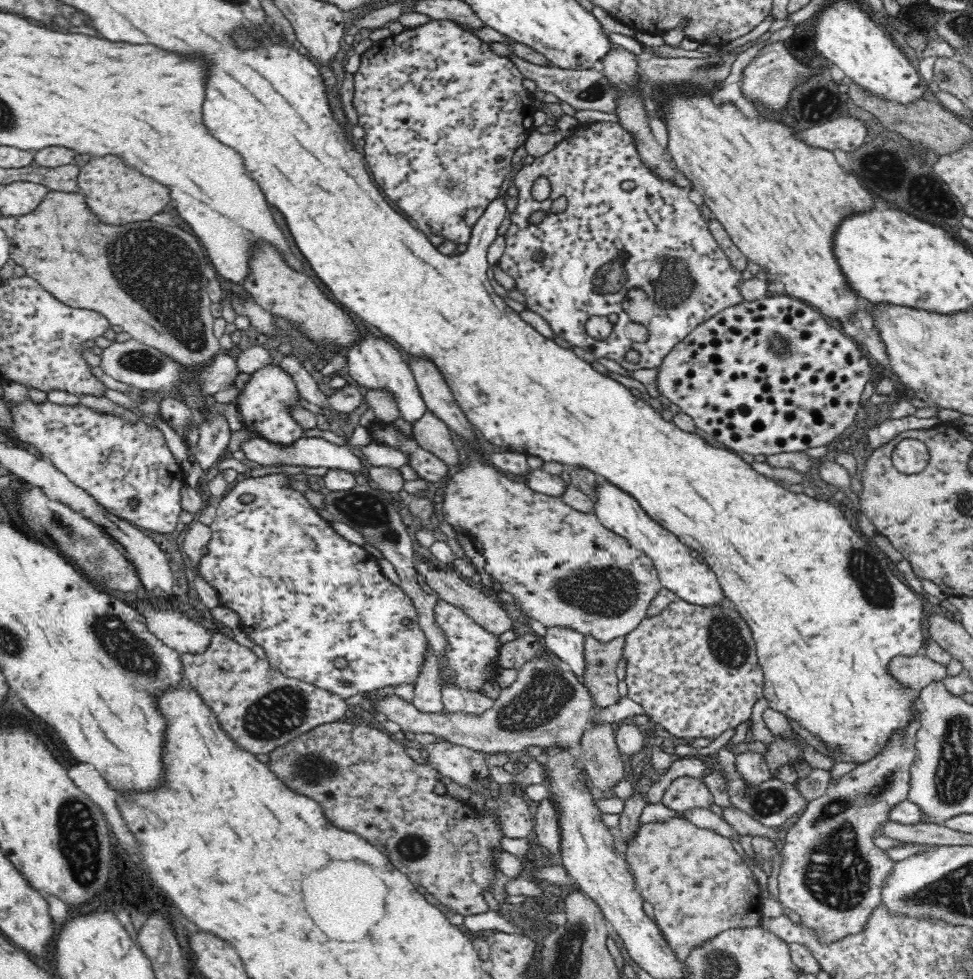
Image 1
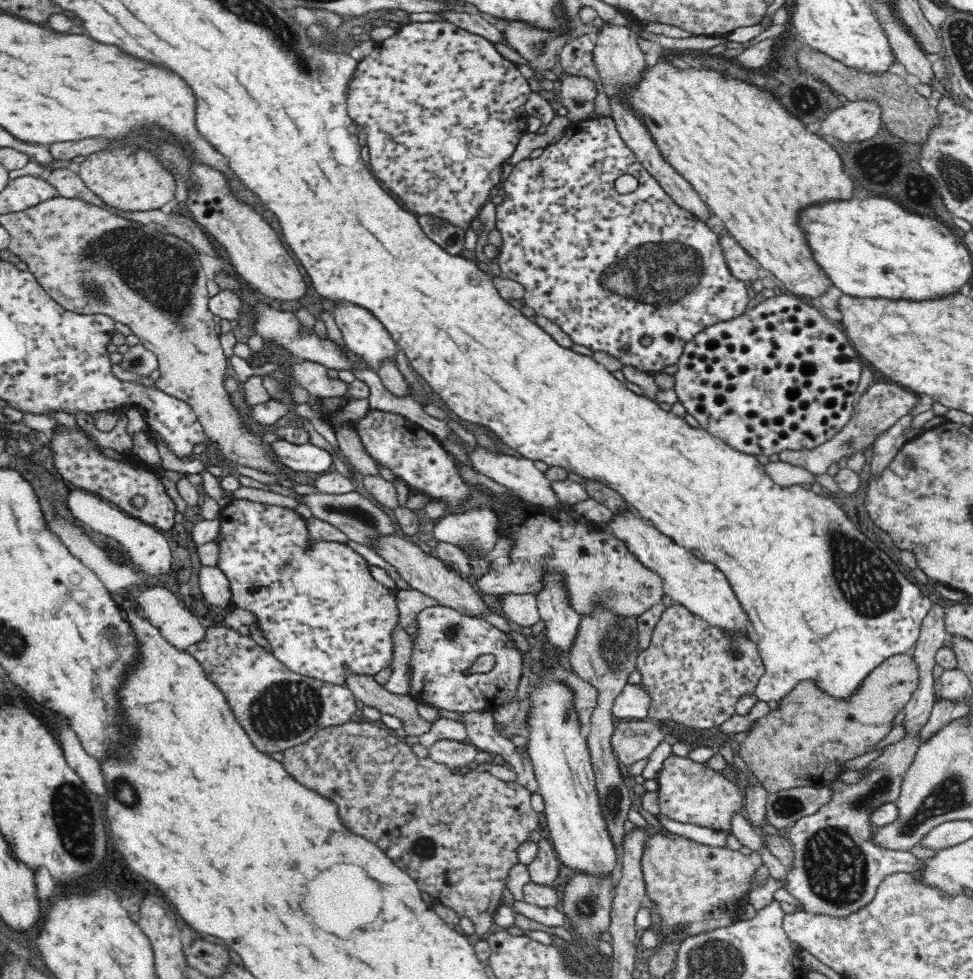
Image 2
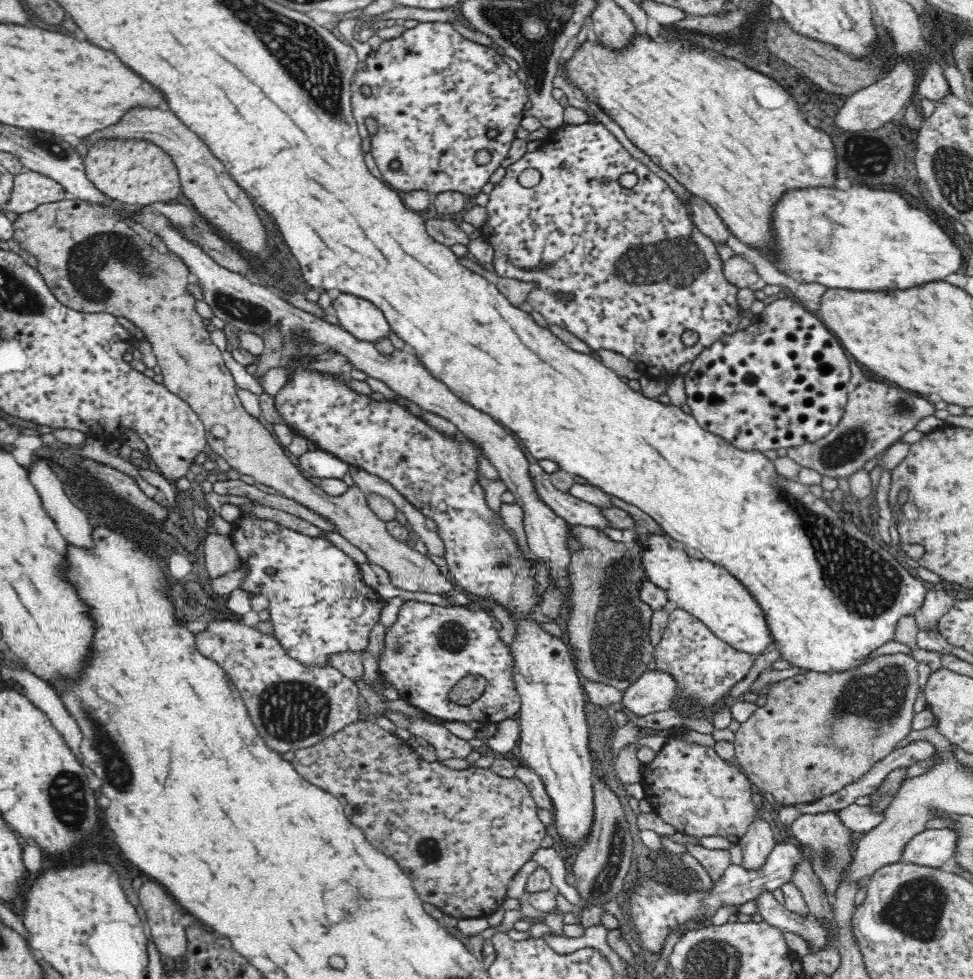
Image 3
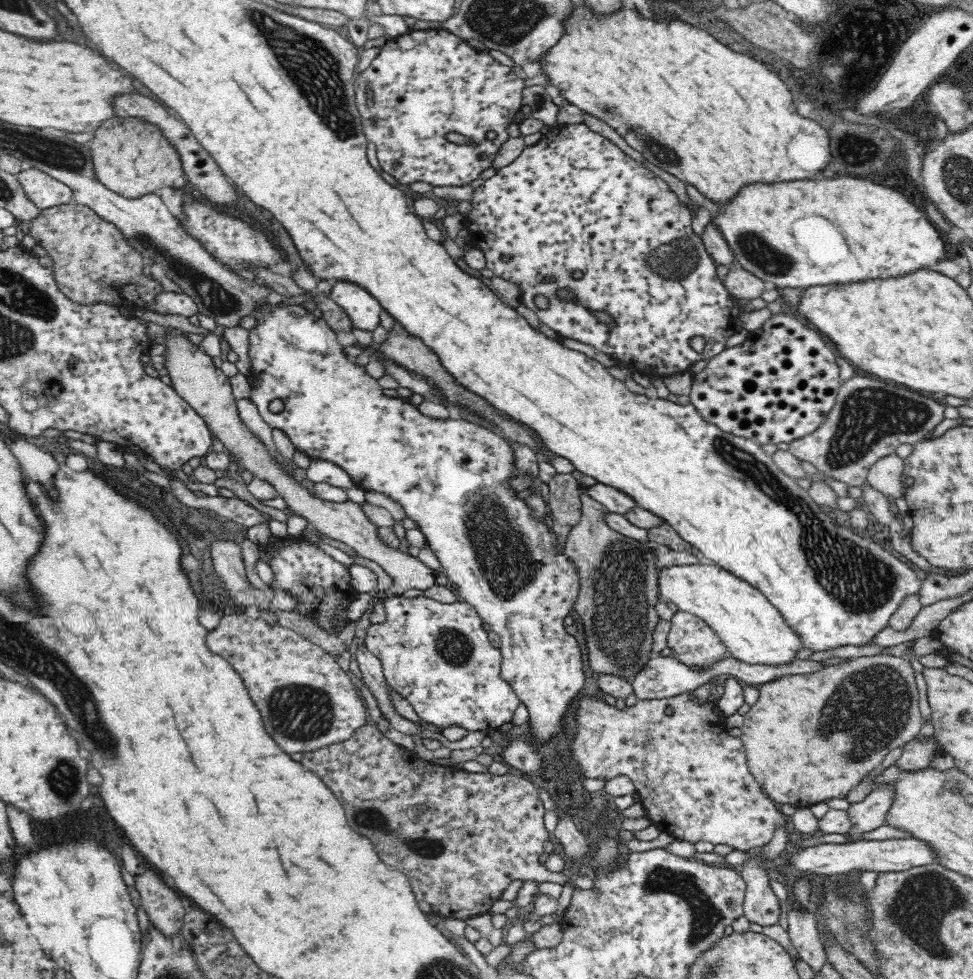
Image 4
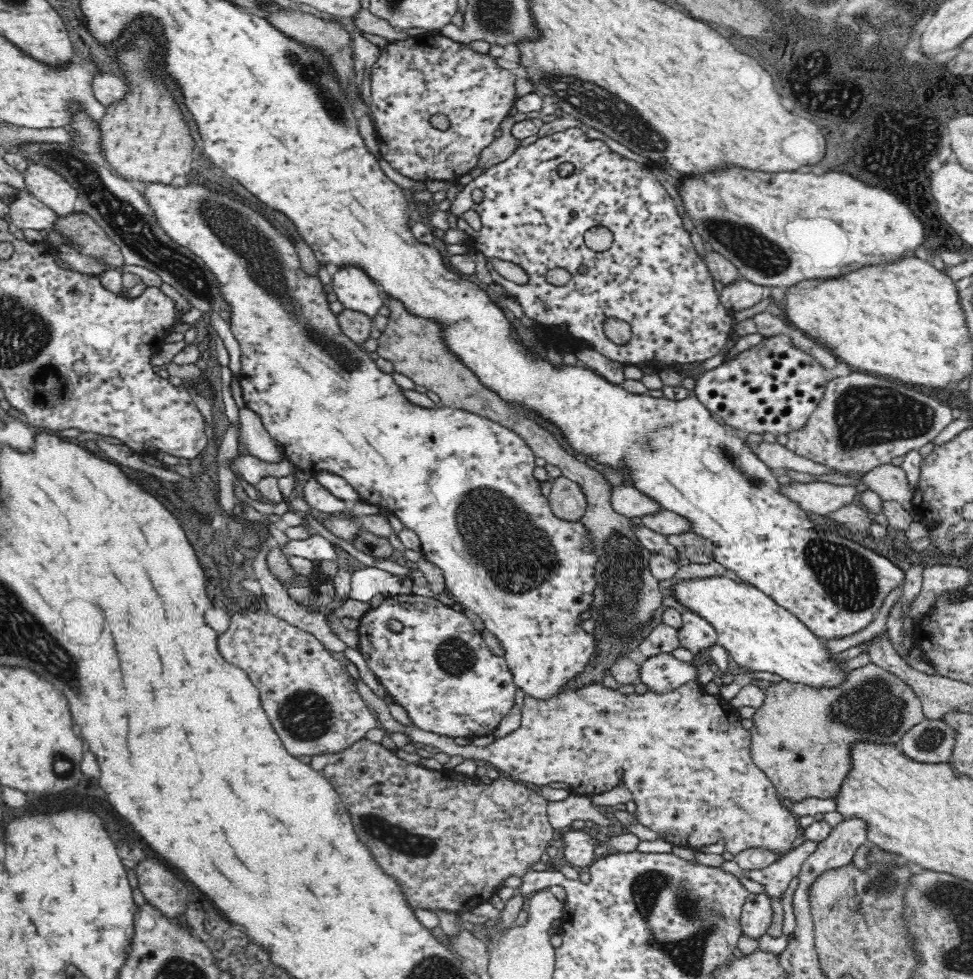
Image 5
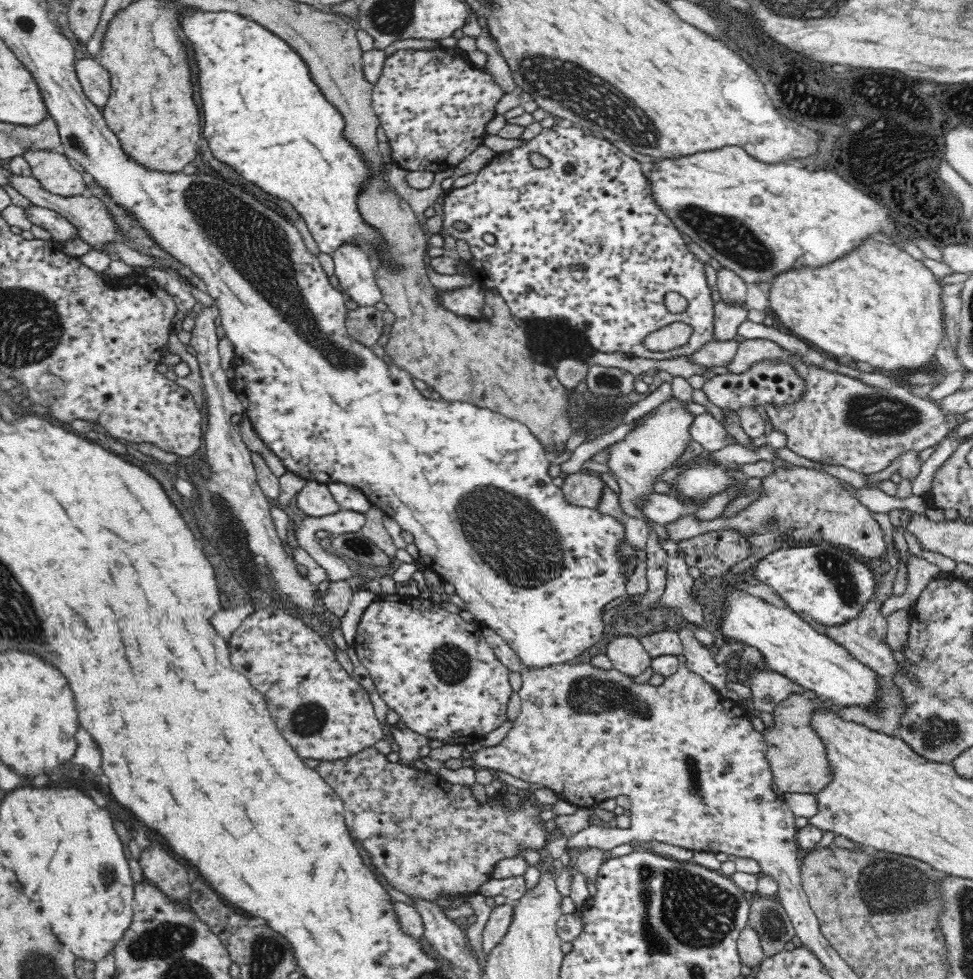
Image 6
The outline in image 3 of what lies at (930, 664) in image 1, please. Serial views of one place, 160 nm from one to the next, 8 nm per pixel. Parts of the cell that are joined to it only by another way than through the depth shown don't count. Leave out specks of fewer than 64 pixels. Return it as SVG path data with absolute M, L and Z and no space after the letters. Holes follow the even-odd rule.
M904 653L879 655L870 659L867 663L860 665L858 668L838 673L838 672L805 672L795 674L793 677L783 679L779 682L768 685L766 692L766 704L758 707L754 714L748 720L745 720L735 732L733 742L735 754L741 763L742 771L747 775L749 781L756 791L768 792L772 794L778 804L794 804L798 802L810 802L818 800L822 796L828 796L832 792L840 790L848 782L858 780L862 774L870 770L872 764L882 761L890 752L896 748L900 740L904 740L910 734L910 720L914 716L914 704L918 698L918 669L916 656L910 657Z

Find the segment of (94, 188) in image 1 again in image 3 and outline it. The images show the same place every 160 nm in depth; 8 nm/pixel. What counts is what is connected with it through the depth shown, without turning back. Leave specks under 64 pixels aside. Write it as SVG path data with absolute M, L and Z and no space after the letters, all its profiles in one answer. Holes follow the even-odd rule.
M100 140L88 148L83 163L86 176L96 189L124 205L167 203L181 192L179 172L172 157L144 140Z

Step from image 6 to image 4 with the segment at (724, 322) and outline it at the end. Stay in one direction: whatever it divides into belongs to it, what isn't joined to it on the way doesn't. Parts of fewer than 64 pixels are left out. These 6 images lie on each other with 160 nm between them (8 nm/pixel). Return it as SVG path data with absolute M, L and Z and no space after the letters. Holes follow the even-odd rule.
M740 264L729 267L729 271L723 279L723 283L728 289L728 293L730 293L735 300L746 298L751 301L760 297L765 291L764 280L748 272L748 270Z

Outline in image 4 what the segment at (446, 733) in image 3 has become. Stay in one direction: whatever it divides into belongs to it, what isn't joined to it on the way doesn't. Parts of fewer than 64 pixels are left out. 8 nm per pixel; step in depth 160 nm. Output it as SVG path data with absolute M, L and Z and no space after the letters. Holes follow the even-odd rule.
M364 644L359 646L356 660L359 662L359 668L362 673L361 680L376 699L377 705L391 726L404 734L414 736L423 729L418 722L406 720L400 713L394 709L390 694L391 686L387 683L383 675L383 664L379 658L376 658Z

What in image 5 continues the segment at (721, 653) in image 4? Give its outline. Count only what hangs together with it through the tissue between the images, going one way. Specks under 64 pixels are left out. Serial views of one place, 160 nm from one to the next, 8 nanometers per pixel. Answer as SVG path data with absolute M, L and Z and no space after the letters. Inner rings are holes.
M694 613L683 615L682 628L677 629L680 647L690 650L696 656L703 652L710 652L712 646L717 644L718 633L706 620L697 617Z

